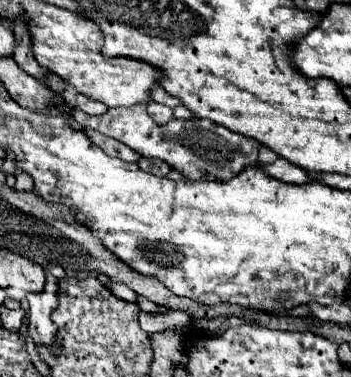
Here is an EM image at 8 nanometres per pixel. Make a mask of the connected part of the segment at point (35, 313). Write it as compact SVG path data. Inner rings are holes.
M46 275L46 287L40 295L28 295L28 335L36 347L46 347L54 355L62 353L62 343L58 343L58 329L50 321L52 309L58 305L58 279Z

